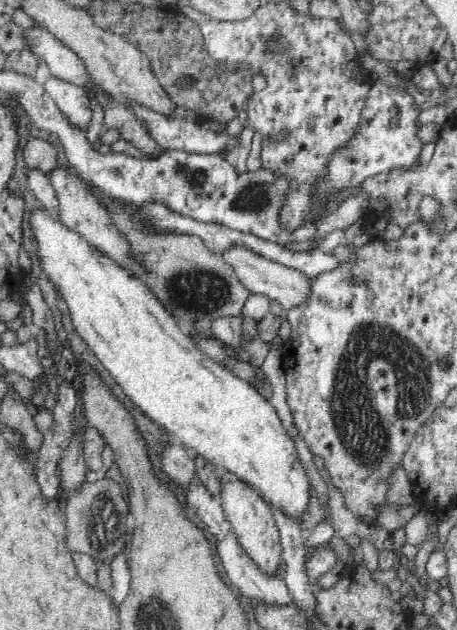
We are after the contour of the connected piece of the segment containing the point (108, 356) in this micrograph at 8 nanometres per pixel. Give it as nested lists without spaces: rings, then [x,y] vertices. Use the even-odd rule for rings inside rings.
[[[36,210],[33,212],[30,218],[31,228],[34,232],[34,242],[36,242],[36,248],[38,254],[38,260],[40,260],[40,266],[42,270],[46,273],[48,280],[54,284],[57,294],[60,294],[59,298],[62,300],[62,307],[68,308],[70,310],[70,316],[72,319],[72,324],[76,329],[76,332],[80,335],[80,338],[85,341],[86,345],[90,351],[94,353],[94,356],[102,362],[104,368],[110,372],[112,378],[120,385],[120,388],[131,398],[131,401],[139,406],[148,418],[154,422],[160,424],[164,431],[169,435],[173,436],[176,441],[182,442],[184,446],[188,448],[193,454],[202,455],[210,463],[214,463],[216,467],[226,468],[230,472],[236,474],[238,479],[245,481],[252,487],[256,488],[262,498],[269,502],[271,506],[278,507],[278,509],[284,511],[290,519],[294,519],[294,522],[301,522],[301,516],[305,515],[308,510],[309,498],[310,498],[310,483],[308,482],[308,477],[304,471],[304,466],[298,458],[298,453],[296,453],[296,446],[294,441],[290,439],[290,435],[278,414],[276,409],[266,400],[259,391],[246,382],[244,379],[237,377],[230,369],[222,367],[220,363],[216,363],[214,359],[206,357],[202,350],[199,350],[195,345],[195,342],[190,339],[190,336],[184,334],[180,330],[180,326],[176,323],[174,317],[166,312],[162,303],[154,296],[153,292],[143,283],[142,280],[134,277],[130,271],[124,269],[122,265],[118,265],[116,261],[110,259],[108,255],[102,254],[94,246],[90,245],[84,237],[78,235],[78,233],[73,230],[68,229],[64,223],[59,219],[58,211],[53,210]]]

